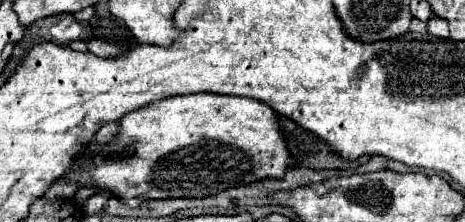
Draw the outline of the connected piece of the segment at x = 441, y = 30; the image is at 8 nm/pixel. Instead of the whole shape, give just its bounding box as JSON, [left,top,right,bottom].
[428,16,448,38]

